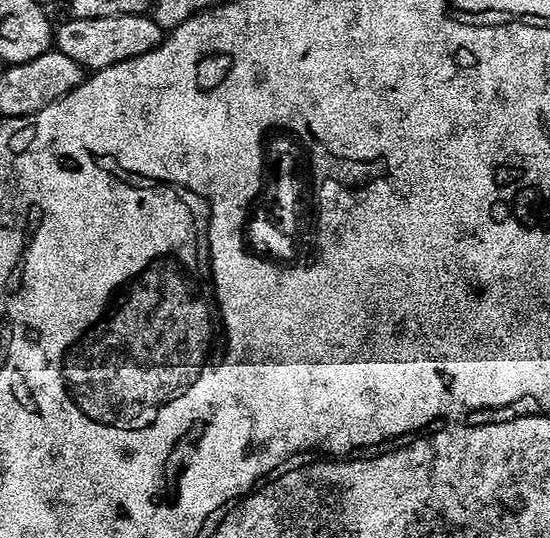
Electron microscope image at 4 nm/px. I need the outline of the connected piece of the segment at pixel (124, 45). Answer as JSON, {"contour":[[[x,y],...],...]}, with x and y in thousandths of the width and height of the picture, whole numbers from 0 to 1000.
{"contour":[[[276,30],[211,32],[209,35],[131,35],[120,46],[105,45],[100,54],[102,97],[122,102],[122,110],[136,110],[156,132],[175,132],[209,125],[231,110],[245,110],[253,102],[267,102],[291,87],[302,74],[304,61],[285,48]]]}

